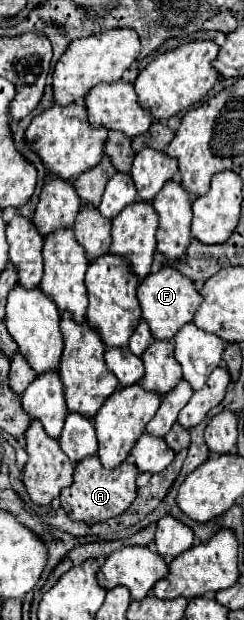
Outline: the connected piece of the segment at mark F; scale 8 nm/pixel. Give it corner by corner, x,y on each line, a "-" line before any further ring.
164,267
158,273
148,275
140,283
138,301
140,301
140,307
142,307
142,319
148,321
152,337
160,339
160,341
170,341
172,337
176,337
176,333
180,331
182,325
186,325
194,319
194,313
198,311
198,307
202,303
202,297
194,289
194,283
188,277
184,277
176,269

